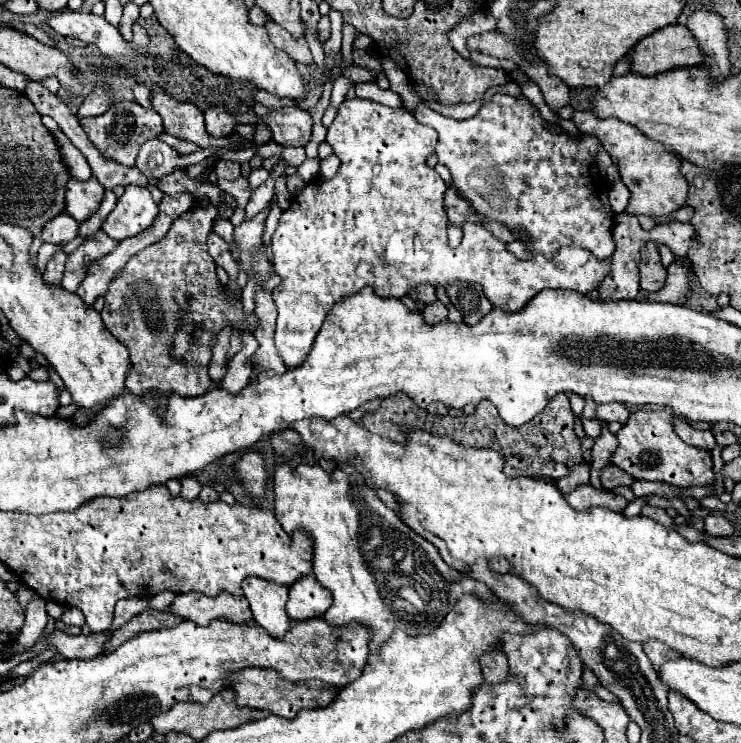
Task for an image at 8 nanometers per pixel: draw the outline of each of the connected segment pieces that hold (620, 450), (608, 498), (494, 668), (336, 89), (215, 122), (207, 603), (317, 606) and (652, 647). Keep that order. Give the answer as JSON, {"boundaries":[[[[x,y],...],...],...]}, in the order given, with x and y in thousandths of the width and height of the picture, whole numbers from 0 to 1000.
{"boundaries":[[[[901,549],[861,552],[850,557],[848,568],[831,584],[837,598],[826,611],[823,622],[839,630],[845,638],[850,638],[858,646],[883,649],[880,643],[926,643],[926,657],[942,654],[937,649],[958,651],[964,643],[958,608],[923,598],[918,587],[910,581],[907,563],[910,563],[910,555]]],[[[783,651],[775,659],[769,659],[767,665],[761,665],[764,676],[777,684],[777,686],[791,686],[799,681],[812,681],[829,689],[839,689],[842,681],[848,678],[845,670],[829,665],[821,657],[802,657],[799,651]]],[[[672,872],[648,883],[648,899],[650,899],[653,915],[661,918],[661,921],[680,918],[683,910],[686,910],[686,891],[683,891],[683,883],[680,883]]],[[[463,102],[456,104],[451,112],[447,124],[445,141],[456,145],[467,133],[468,122],[475,110]]],[[[281,145],[275,151],[275,159],[278,159],[278,175],[289,186],[308,183],[313,178],[313,172],[321,167],[321,162],[300,145]]],[[[265,797],[240,799],[227,821],[232,826],[240,826],[243,832],[259,834],[270,843],[278,843],[286,834],[310,834],[318,840],[340,837],[340,824],[337,824],[335,808],[316,805],[308,797],[297,797],[291,805],[281,805],[281,802],[265,799]]],[[[410,775],[391,789],[391,805],[386,813],[389,829],[394,834],[432,832],[448,813],[448,799],[437,794],[424,775]]],[[[872,864],[872,867],[869,867],[869,878],[872,878],[872,883],[877,886],[883,902],[888,902],[891,894],[896,894],[899,888],[907,888],[907,886],[915,886],[915,883],[918,883],[915,878],[910,878],[907,872],[896,869],[893,864]]]]}

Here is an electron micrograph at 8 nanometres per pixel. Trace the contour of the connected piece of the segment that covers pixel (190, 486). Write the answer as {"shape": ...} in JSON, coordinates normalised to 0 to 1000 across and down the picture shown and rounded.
{"shape":[[[259,641],[246,643],[246,662],[243,662],[243,668],[246,668],[248,673],[259,676],[259,673],[265,673],[265,670],[267,670],[270,657],[273,657],[273,654],[267,651],[267,646],[265,646],[265,643],[259,643]]]}

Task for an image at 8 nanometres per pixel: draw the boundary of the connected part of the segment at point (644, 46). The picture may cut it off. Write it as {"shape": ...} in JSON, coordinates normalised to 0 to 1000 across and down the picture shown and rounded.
{"shape":[[[904,32],[893,40],[885,40],[883,46],[872,48],[861,59],[856,59],[856,65],[845,75],[850,81],[850,97],[858,97],[864,102],[885,102],[885,100],[893,100],[893,97],[901,97],[901,94],[910,94],[910,92],[945,89],[950,83],[950,78],[945,78],[939,51],[920,32]]]}

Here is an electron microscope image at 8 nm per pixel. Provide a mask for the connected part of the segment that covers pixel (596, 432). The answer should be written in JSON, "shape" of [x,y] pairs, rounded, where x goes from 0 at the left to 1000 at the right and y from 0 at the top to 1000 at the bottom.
{"shape":[[[785,563],[785,571],[788,571],[788,581],[796,587],[796,590],[807,590],[810,587],[810,581],[812,581],[812,568],[810,565],[791,565],[791,563]]]}

